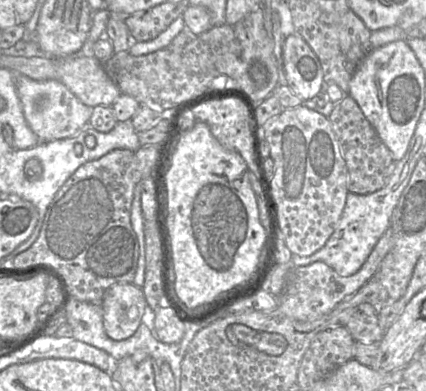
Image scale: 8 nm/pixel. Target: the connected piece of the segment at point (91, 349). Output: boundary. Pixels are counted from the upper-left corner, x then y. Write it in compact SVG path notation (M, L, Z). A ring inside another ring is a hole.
M73 340L69 344L58 349L52 349L41 353L33 353L20 361L50 358L74 359L94 365L108 373L113 372L113 359L107 352L78 340Z

